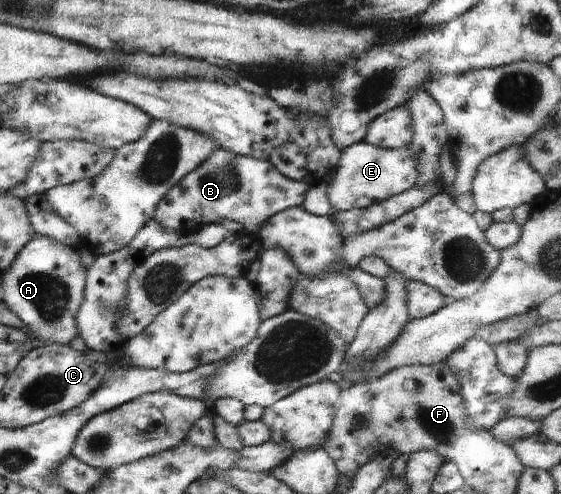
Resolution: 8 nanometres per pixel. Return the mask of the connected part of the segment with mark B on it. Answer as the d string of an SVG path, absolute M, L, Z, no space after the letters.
M217 148L195 170L188 172L162 198L154 212L154 218L166 229L183 229L195 231L203 225L219 223L223 220L235 221L243 225L245 232L257 233L274 214L282 210L301 206L309 185L303 181L296 181L281 174L270 162L238 155L231 151Z

